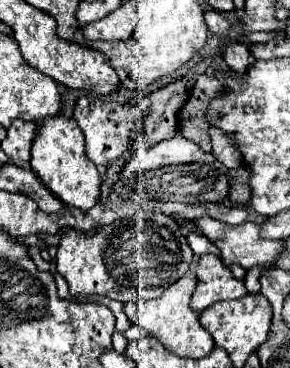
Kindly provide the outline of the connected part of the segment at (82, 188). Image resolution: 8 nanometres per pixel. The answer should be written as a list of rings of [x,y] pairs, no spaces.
[[[51,116],[39,124],[31,148],[31,168],[67,206],[89,210],[99,200],[101,176],[97,166],[85,154],[85,136],[73,118]]]

